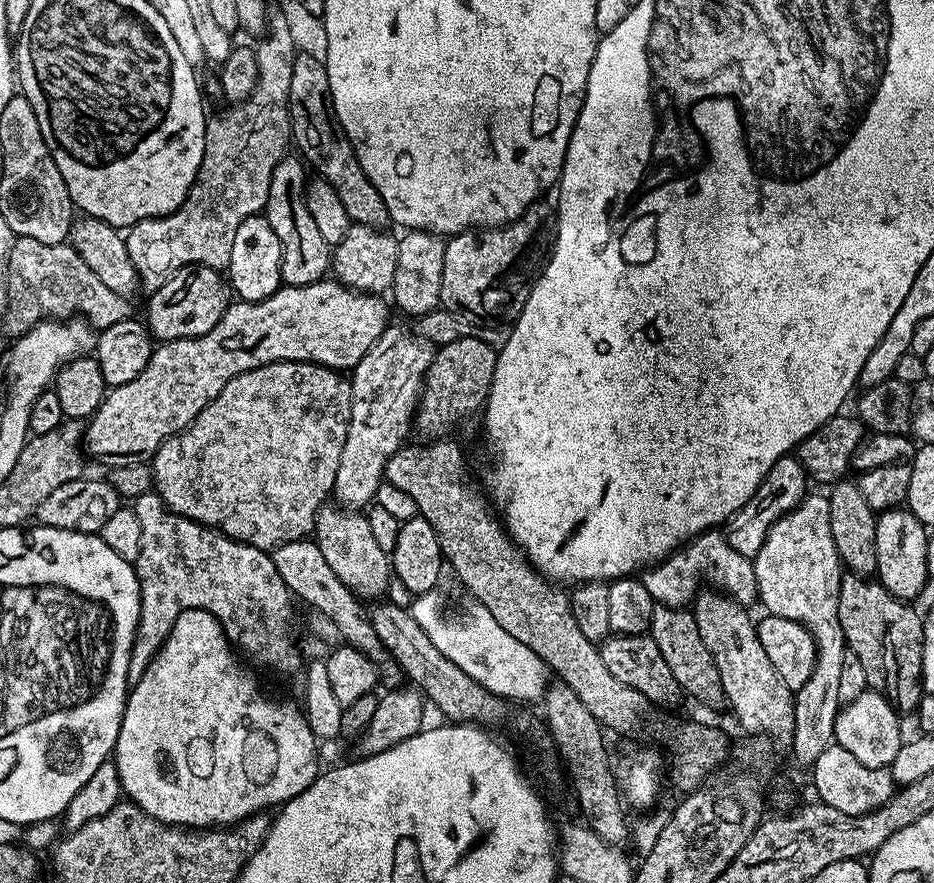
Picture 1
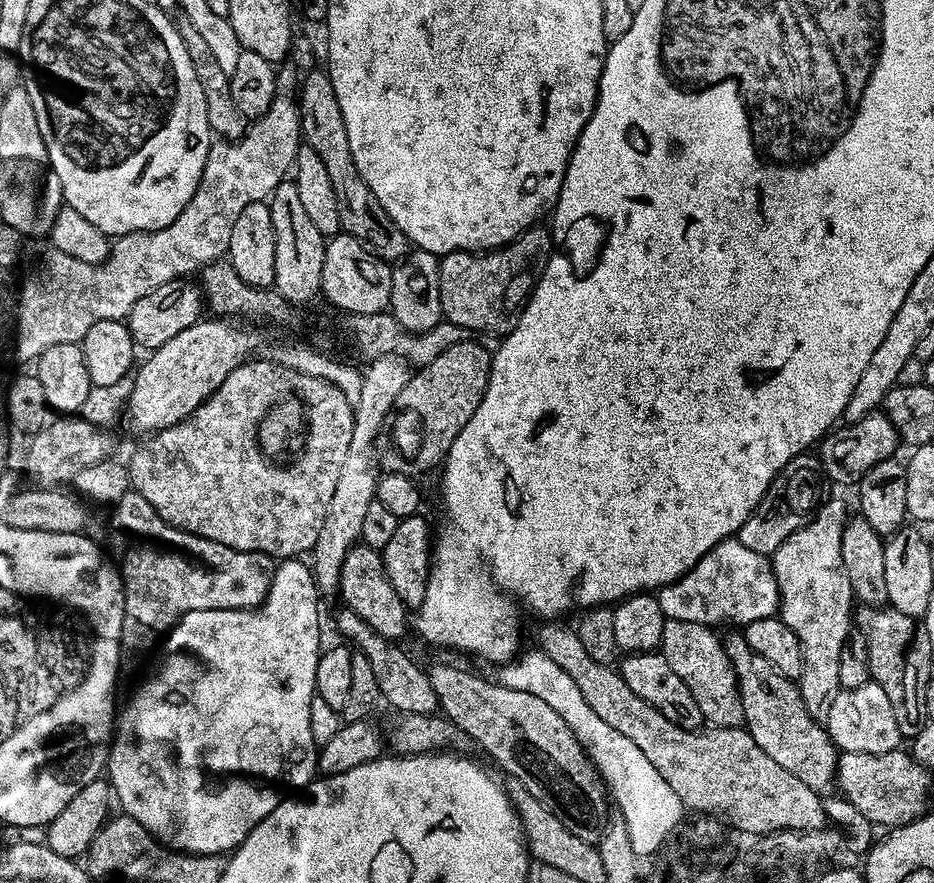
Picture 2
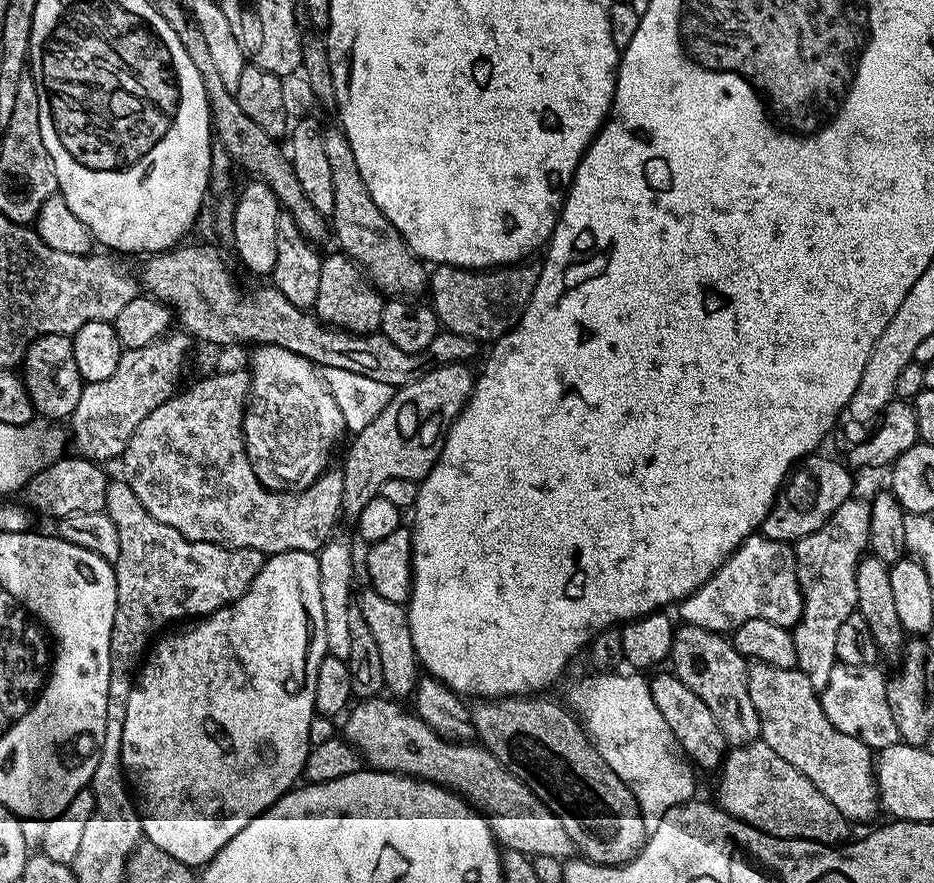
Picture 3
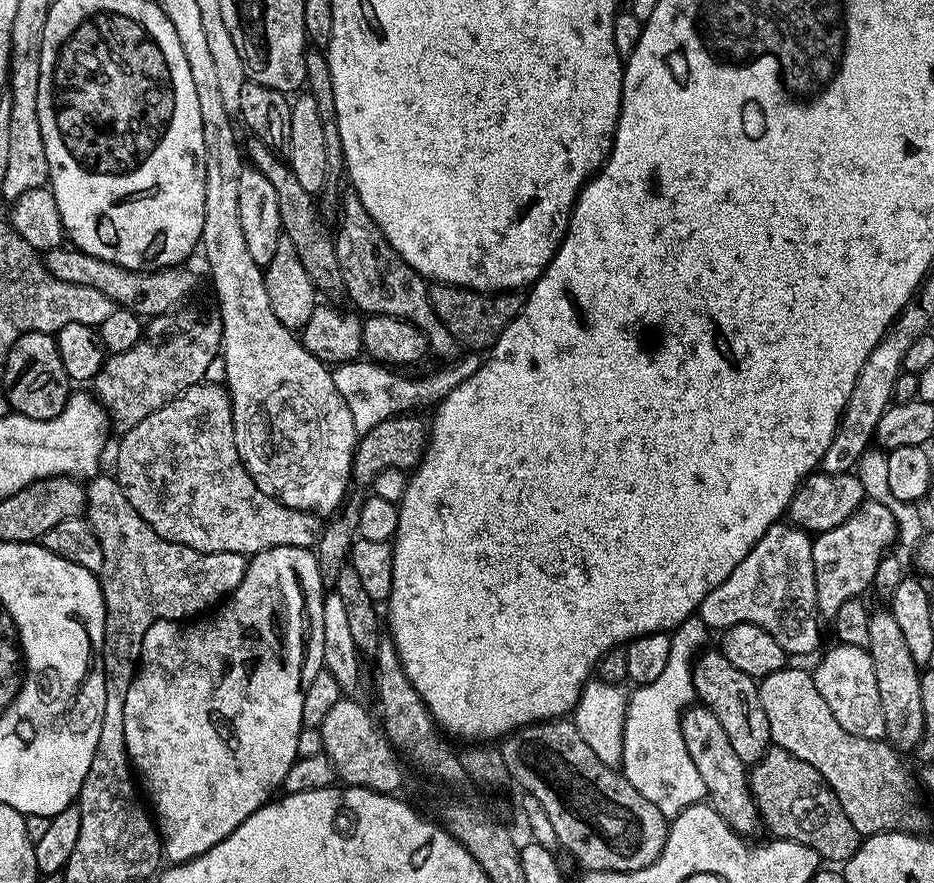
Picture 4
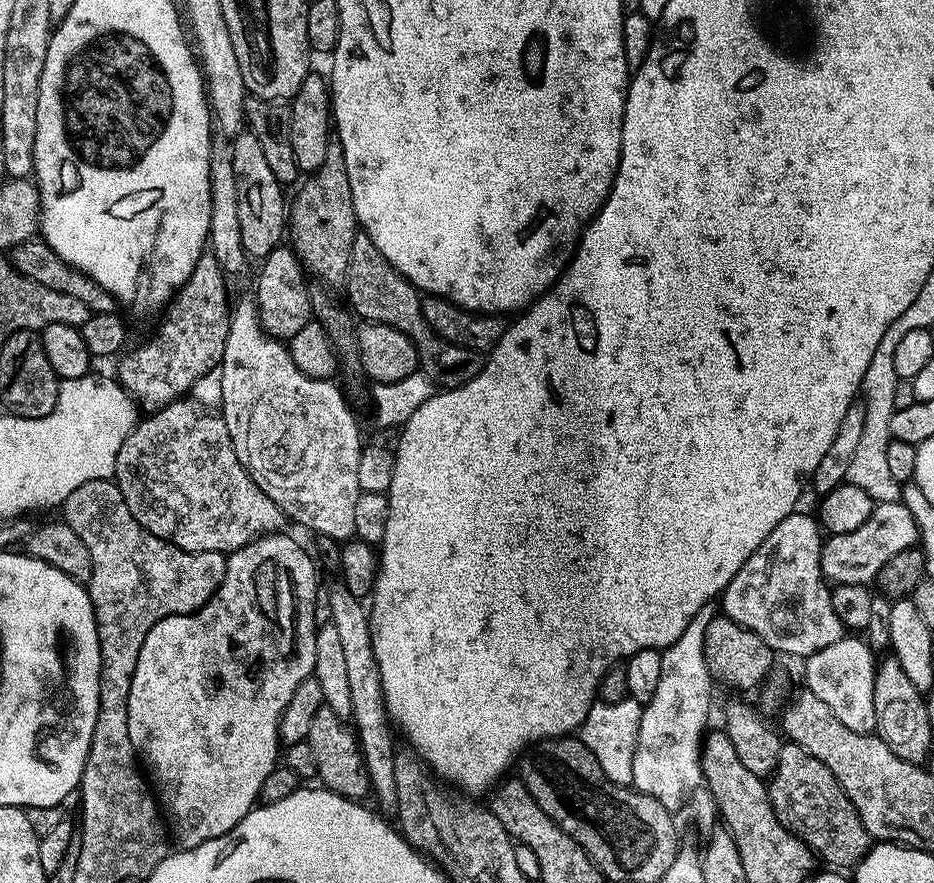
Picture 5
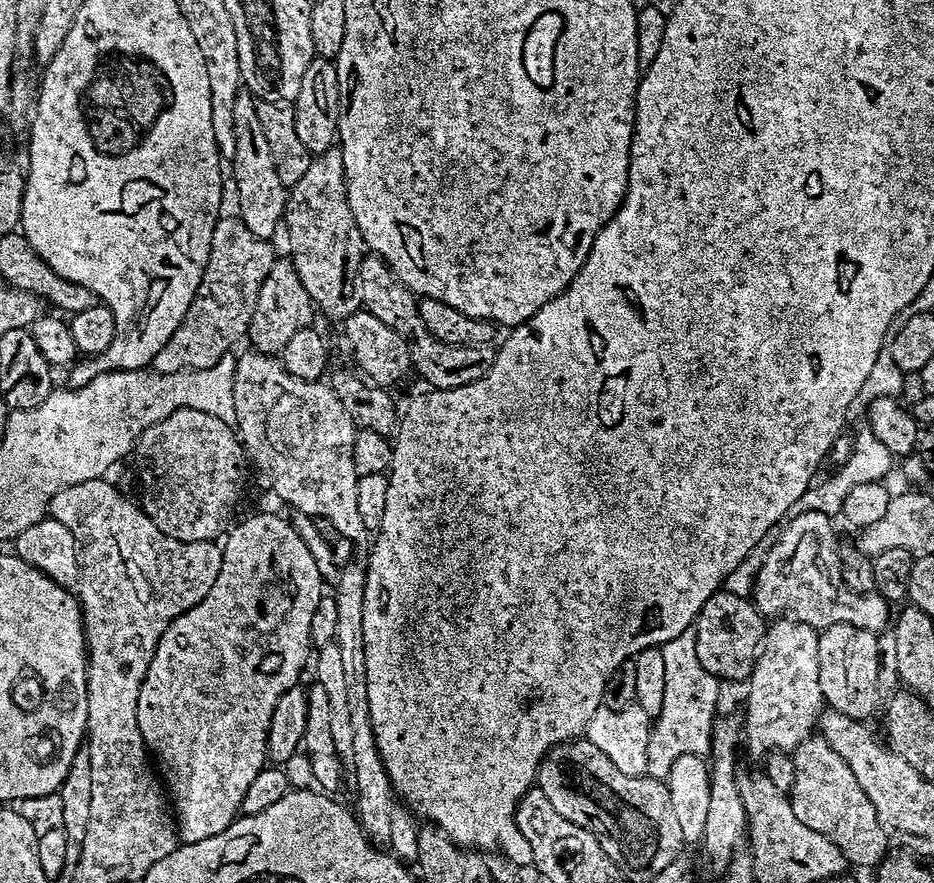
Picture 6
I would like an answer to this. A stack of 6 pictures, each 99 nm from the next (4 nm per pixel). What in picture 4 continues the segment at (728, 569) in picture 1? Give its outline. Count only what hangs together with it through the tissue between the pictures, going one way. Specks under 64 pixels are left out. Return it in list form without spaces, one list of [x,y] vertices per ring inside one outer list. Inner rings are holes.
[[[777,522],[762,534],[760,541],[734,566],[730,578],[722,582],[701,602],[698,615],[702,623],[712,630],[723,630],[735,624],[753,624],[766,630],[782,646],[789,657],[804,656],[812,652],[820,644],[820,624],[816,606],[816,579],[814,578],[814,558],[812,557],[813,537],[803,528],[793,526],[788,522]]]

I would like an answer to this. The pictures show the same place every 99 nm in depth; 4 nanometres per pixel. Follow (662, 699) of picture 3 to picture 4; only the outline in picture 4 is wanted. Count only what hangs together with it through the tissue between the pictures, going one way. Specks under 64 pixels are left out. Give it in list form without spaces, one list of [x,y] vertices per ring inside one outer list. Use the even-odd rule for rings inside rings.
[[[689,706],[684,709],[684,715],[680,718],[682,726],[682,742],[686,742],[686,751],[690,753],[690,762],[694,762],[694,767],[698,769],[698,775],[704,783],[707,803],[725,819],[734,831],[744,838],[755,837],[756,831],[761,831],[762,821],[760,812],[756,808],[756,803],[752,797],[752,791],[748,789],[749,769],[734,754],[734,749],[730,746],[728,735],[722,730],[722,725],[708,707]]]

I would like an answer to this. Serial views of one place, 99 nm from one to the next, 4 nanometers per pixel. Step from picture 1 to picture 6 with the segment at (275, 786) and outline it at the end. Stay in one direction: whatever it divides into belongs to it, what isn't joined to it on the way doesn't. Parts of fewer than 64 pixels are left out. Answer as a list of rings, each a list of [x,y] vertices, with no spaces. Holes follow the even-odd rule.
[[[260,512],[257,516],[246,517],[240,525],[238,524],[227,533],[228,541],[223,541],[222,570],[218,570],[218,578],[214,586],[210,586],[210,594],[206,594],[206,598],[202,598],[198,606],[186,610],[186,614],[174,618],[174,622],[166,626],[154,650],[154,658],[150,658],[150,670],[146,670],[142,690],[138,692],[138,728],[149,753],[157,761],[160,759],[165,764],[164,772],[162,768],[162,780],[170,793],[170,804],[174,809],[180,844],[193,844],[202,842],[206,838],[214,838],[214,834],[222,834],[222,830],[229,828],[233,820],[241,815],[242,798],[246,798],[246,790],[250,790],[250,782],[258,778],[258,774],[265,768],[268,760],[268,727],[278,706],[278,698],[282,698],[286,690],[297,687],[301,683],[300,675],[303,674],[304,667],[307,664],[309,667],[308,648],[310,649],[312,644],[310,620],[315,608],[322,604],[320,591],[325,591],[326,588],[313,555],[287,519],[284,521],[282,517],[275,516],[272,512]]]

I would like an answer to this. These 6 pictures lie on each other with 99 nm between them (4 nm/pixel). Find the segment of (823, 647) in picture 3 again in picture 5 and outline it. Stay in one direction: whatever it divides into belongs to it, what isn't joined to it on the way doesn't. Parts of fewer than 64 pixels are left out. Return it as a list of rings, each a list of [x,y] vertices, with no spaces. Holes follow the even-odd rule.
[[[903,502],[877,503],[872,509],[870,518],[858,526],[858,530],[850,530],[850,534],[829,535],[823,541],[820,550],[820,565],[825,580],[833,585],[862,584],[871,585],[875,581],[882,566],[900,551],[913,547],[918,540],[918,529],[910,510],[906,510]]]

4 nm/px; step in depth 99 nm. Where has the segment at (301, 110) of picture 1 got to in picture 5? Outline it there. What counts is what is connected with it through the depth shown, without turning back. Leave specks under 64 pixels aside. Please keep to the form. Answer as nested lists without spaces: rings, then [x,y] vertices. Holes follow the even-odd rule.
[[[358,234],[354,238],[354,246],[350,250],[350,262],[346,277],[346,289],[351,311],[361,321],[385,324],[410,338],[416,347],[416,358],[419,367],[440,386],[455,386],[465,384],[470,378],[480,373],[482,360],[470,348],[446,342],[426,322],[420,305],[421,293],[391,264],[370,242],[370,238]]]

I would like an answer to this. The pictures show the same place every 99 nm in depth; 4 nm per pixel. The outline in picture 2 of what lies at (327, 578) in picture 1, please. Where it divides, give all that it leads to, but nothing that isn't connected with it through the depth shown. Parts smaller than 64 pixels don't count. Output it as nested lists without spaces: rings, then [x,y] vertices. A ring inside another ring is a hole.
[[[341,607],[340,613],[336,616],[336,628],[341,632],[343,639],[347,641],[353,649],[366,654],[370,661],[370,666],[374,669],[374,674],[378,681],[381,701],[385,705],[396,708],[397,713],[409,712],[410,714],[429,715],[433,710],[439,709],[440,702],[434,692],[434,686],[430,686],[430,678],[427,671],[419,668],[406,653],[400,649],[401,645],[394,640],[382,638],[362,618],[349,608]]]

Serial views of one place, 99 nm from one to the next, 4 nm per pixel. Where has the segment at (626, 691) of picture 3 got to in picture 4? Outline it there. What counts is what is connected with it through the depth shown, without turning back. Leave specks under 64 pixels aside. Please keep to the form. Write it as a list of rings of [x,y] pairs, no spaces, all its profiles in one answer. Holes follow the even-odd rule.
[[[699,615],[686,618],[671,633],[670,658],[666,658],[666,670],[658,674],[658,678],[649,684],[639,685],[629,695],[628,709],[625,711],[625,730],[622,738],[622,775],[666,818],[673,818],[680,812],[686,810],[692,804],[701,803],[705,799],[706,793],[702,778],[698,775],[698,769],[694,767],[694,762],[690,762],[690,753],[686,751],[686,742],[682,742],[682,726],[680,718],[684,715],[684,709],[689,707],[697,699],[692,677],[692,666],[694,657],[705,647],[704,639],[710,635],[708,625],[701,622]]]

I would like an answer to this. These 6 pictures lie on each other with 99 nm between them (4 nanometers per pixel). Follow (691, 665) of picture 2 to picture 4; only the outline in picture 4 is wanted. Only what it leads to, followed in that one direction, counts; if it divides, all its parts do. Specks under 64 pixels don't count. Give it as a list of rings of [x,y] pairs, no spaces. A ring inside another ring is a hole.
[[[707,649],[703,651],[694,661],[692,666],[692,677],[697,699],[703,707],[708,707],[718,722],[722,725],[722,730],[729,737],[730,746],[734,749],[742,763],[751,766],[760,761],[768,749],[771,747],[771,736],[769,734],[769,722],[766,719],[766,712],[762,708],[760,689],[757,681],[748,674],[743,674],[736,666],[731,665],[726,657],[717,649]]]

